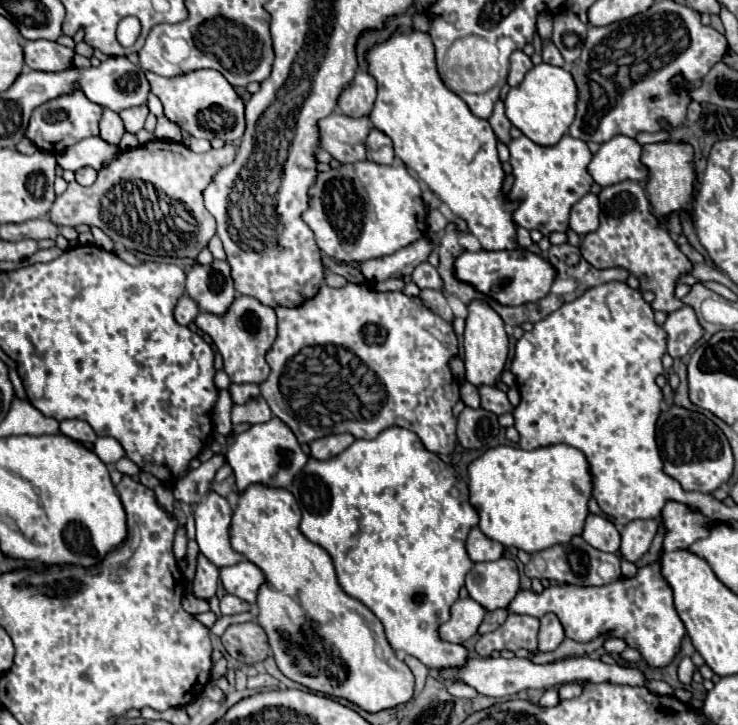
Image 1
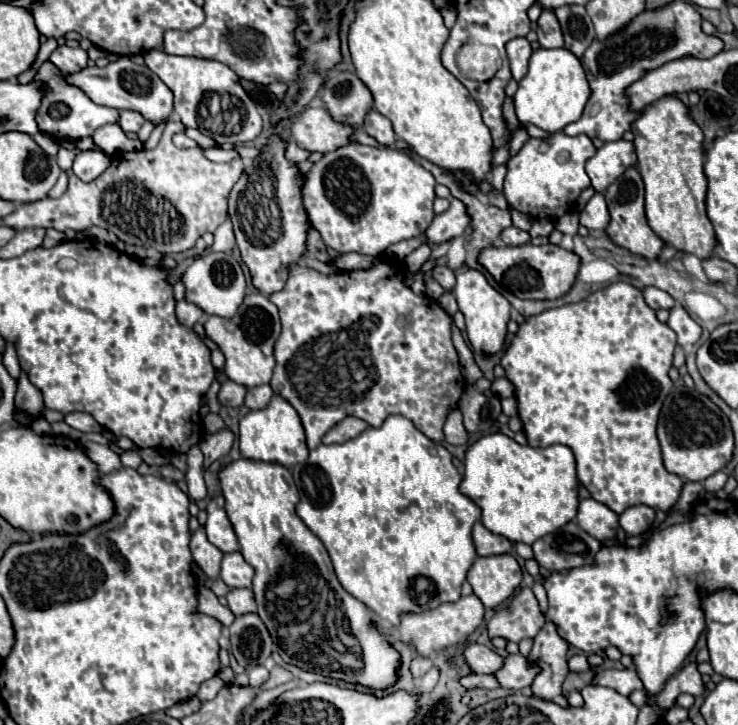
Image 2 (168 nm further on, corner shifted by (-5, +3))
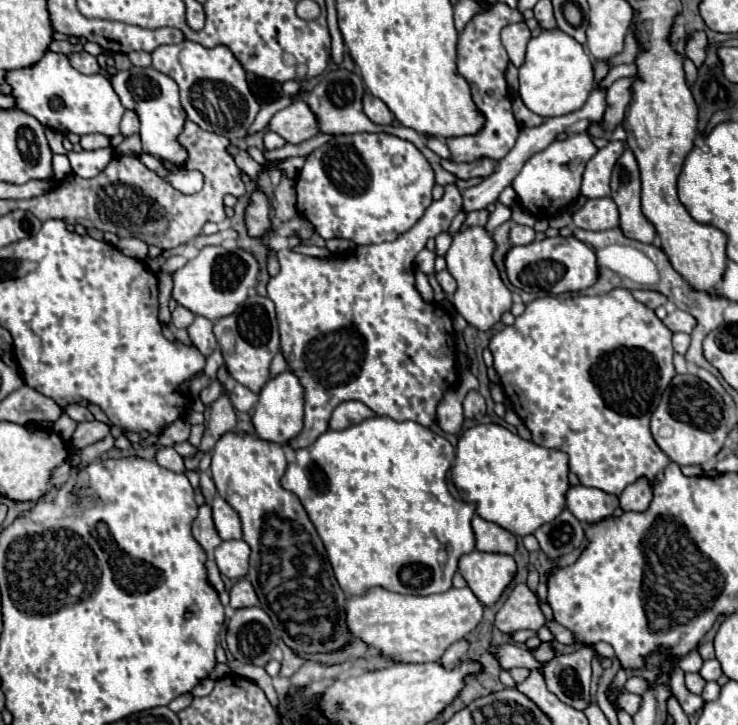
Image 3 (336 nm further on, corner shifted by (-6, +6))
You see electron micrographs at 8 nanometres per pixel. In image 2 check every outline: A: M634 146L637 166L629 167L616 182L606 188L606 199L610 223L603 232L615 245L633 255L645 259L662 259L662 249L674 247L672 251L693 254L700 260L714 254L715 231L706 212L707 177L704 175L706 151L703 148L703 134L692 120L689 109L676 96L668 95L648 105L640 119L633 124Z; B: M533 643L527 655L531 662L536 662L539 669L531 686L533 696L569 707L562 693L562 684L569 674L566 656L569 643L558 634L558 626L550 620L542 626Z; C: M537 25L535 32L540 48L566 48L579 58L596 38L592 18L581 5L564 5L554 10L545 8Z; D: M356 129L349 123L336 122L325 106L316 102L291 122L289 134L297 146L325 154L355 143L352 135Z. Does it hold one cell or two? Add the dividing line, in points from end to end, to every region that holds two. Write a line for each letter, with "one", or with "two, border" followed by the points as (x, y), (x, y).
A: two, border (637, 166), (639, 175), (644, 183), (644, 211), (647, 224), (667, 247)
B: one
C: two, border (553, 10), (560, 29), (565, 47)
D: one

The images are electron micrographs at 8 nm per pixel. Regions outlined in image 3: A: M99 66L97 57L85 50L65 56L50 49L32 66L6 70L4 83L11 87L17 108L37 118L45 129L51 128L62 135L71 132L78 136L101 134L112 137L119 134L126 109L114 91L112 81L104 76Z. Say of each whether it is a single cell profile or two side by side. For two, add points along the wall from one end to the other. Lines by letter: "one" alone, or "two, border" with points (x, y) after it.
A: two, border (68, 56), (68, 61), (77, 70), (87, 74), (101, 73)

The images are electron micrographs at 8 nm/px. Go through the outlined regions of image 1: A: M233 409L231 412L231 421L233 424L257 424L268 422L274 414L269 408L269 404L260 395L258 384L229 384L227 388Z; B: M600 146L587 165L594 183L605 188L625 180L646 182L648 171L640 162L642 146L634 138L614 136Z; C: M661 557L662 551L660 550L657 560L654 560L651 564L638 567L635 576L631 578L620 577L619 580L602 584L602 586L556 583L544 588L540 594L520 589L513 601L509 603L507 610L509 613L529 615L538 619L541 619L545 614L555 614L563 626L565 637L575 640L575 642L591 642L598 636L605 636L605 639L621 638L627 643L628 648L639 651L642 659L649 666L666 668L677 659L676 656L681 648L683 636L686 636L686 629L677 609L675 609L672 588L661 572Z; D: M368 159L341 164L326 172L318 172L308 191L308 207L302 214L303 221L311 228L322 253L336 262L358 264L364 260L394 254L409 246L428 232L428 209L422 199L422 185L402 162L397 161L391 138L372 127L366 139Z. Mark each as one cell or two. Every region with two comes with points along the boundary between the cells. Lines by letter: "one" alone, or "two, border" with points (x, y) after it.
A: two, border (259, 395), (257, 394), (242, 404), (234, 405)
B: one
C: one
D: two, border (368, 159), (370, 158), (378, 163), (397, 161)

